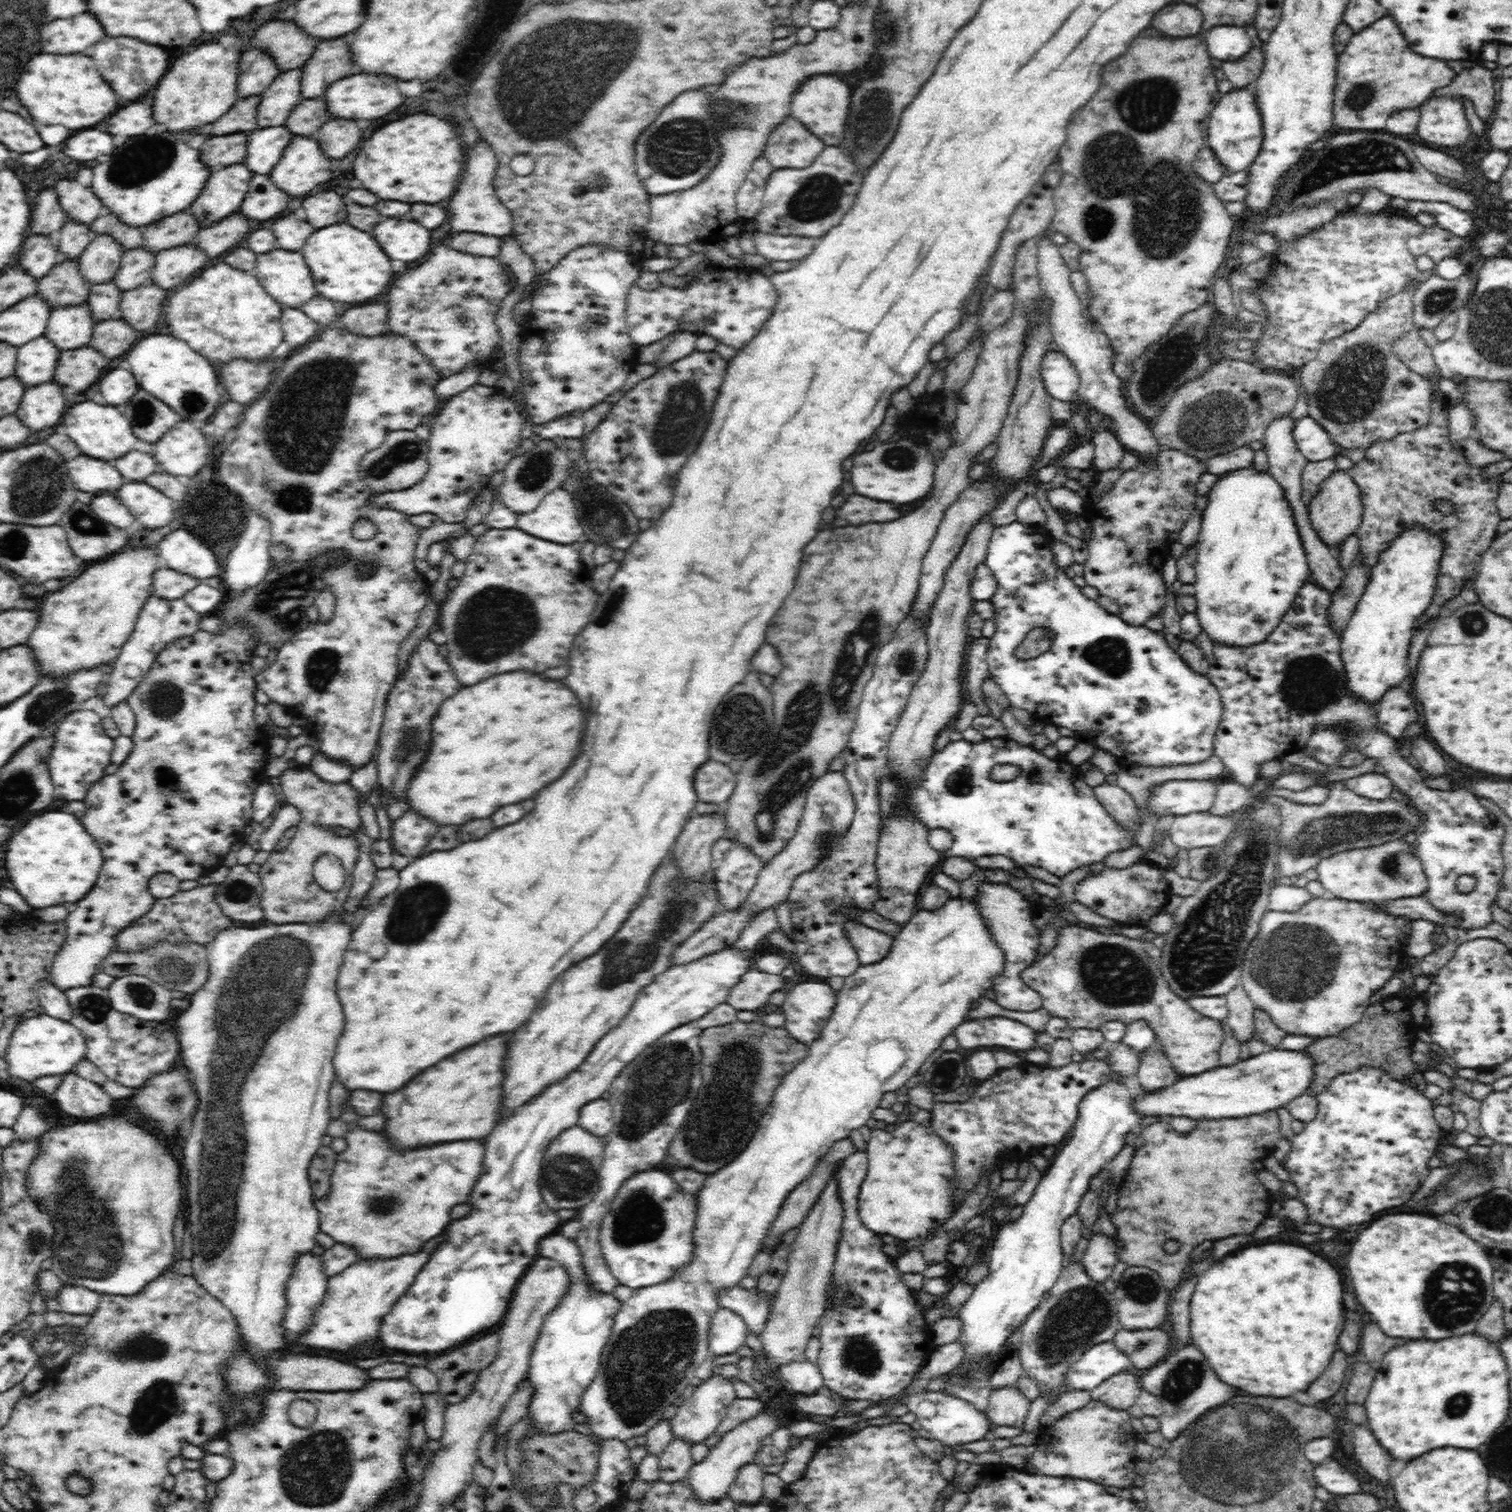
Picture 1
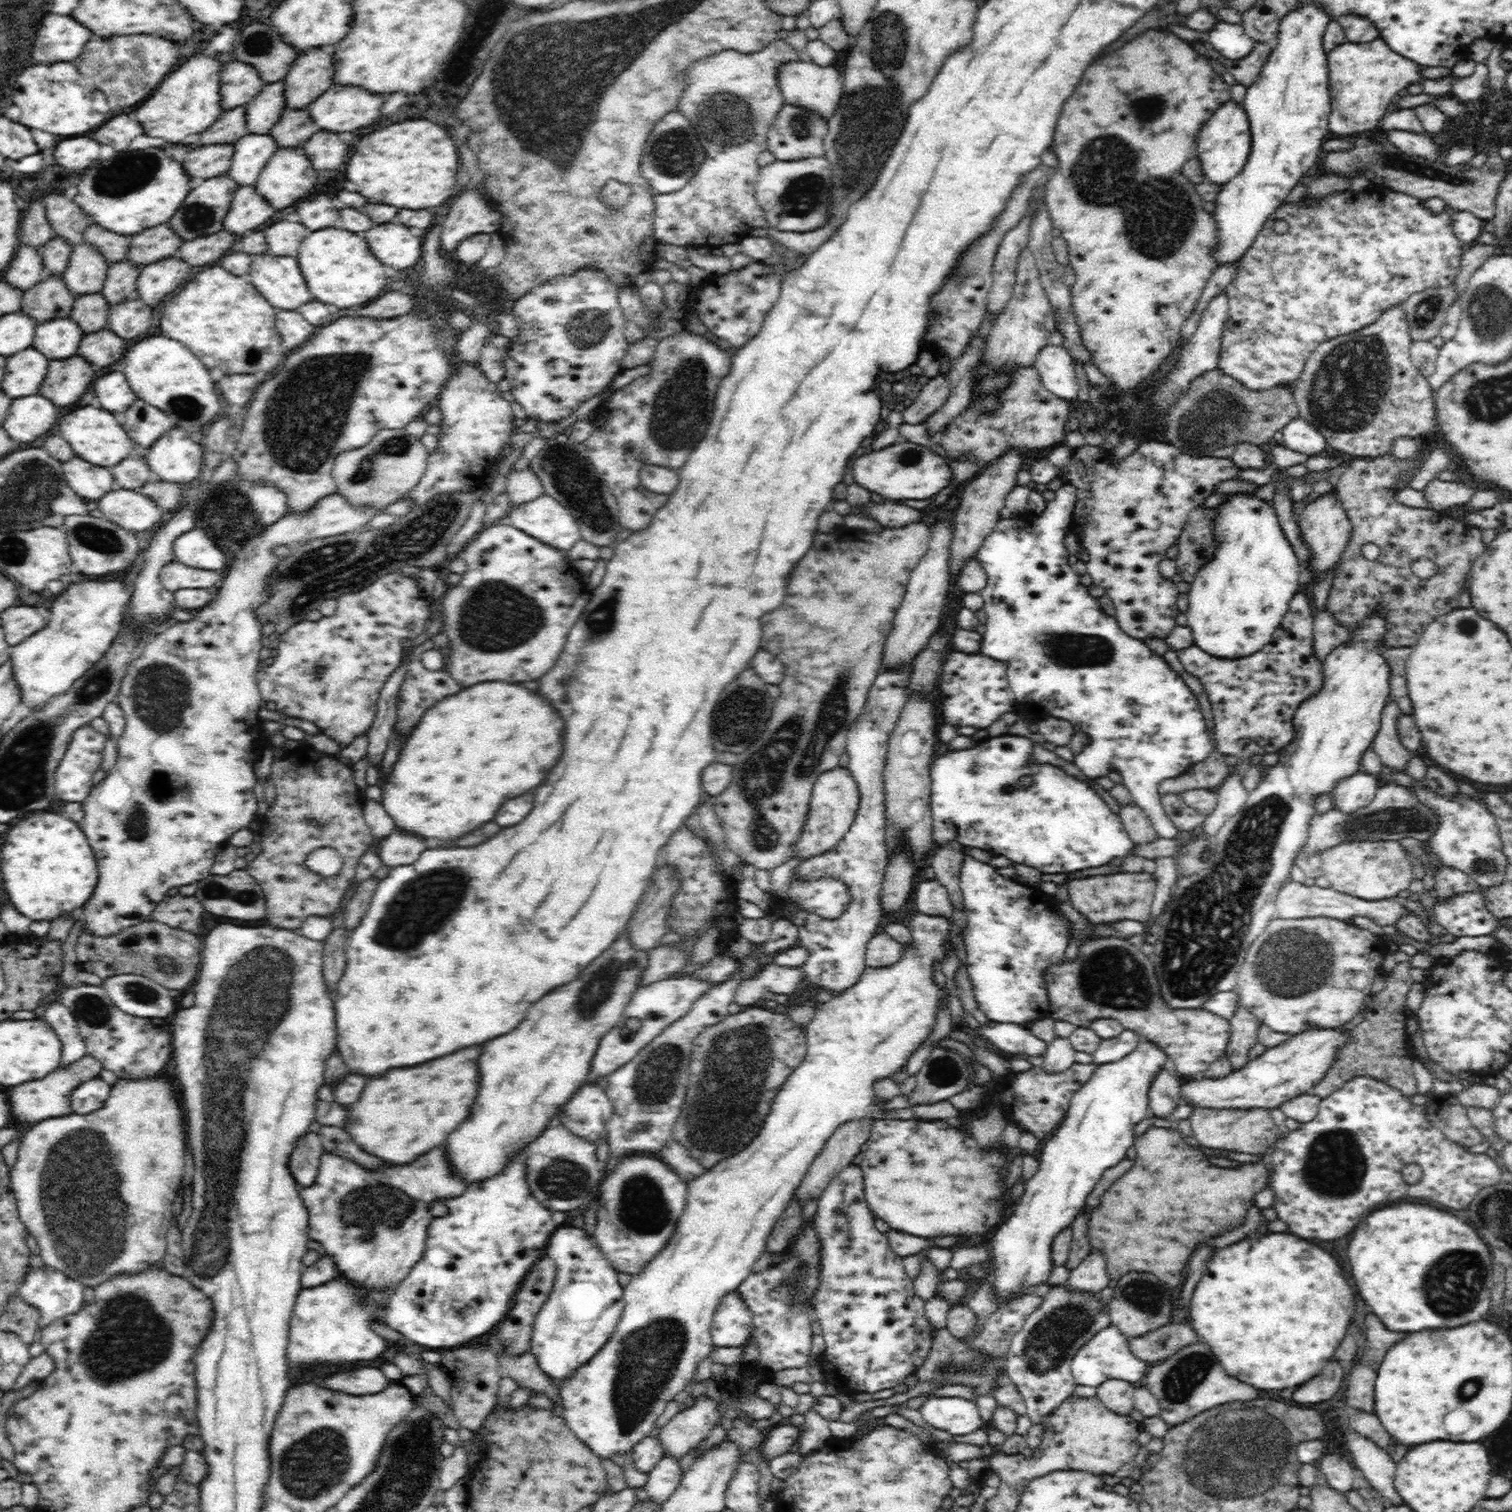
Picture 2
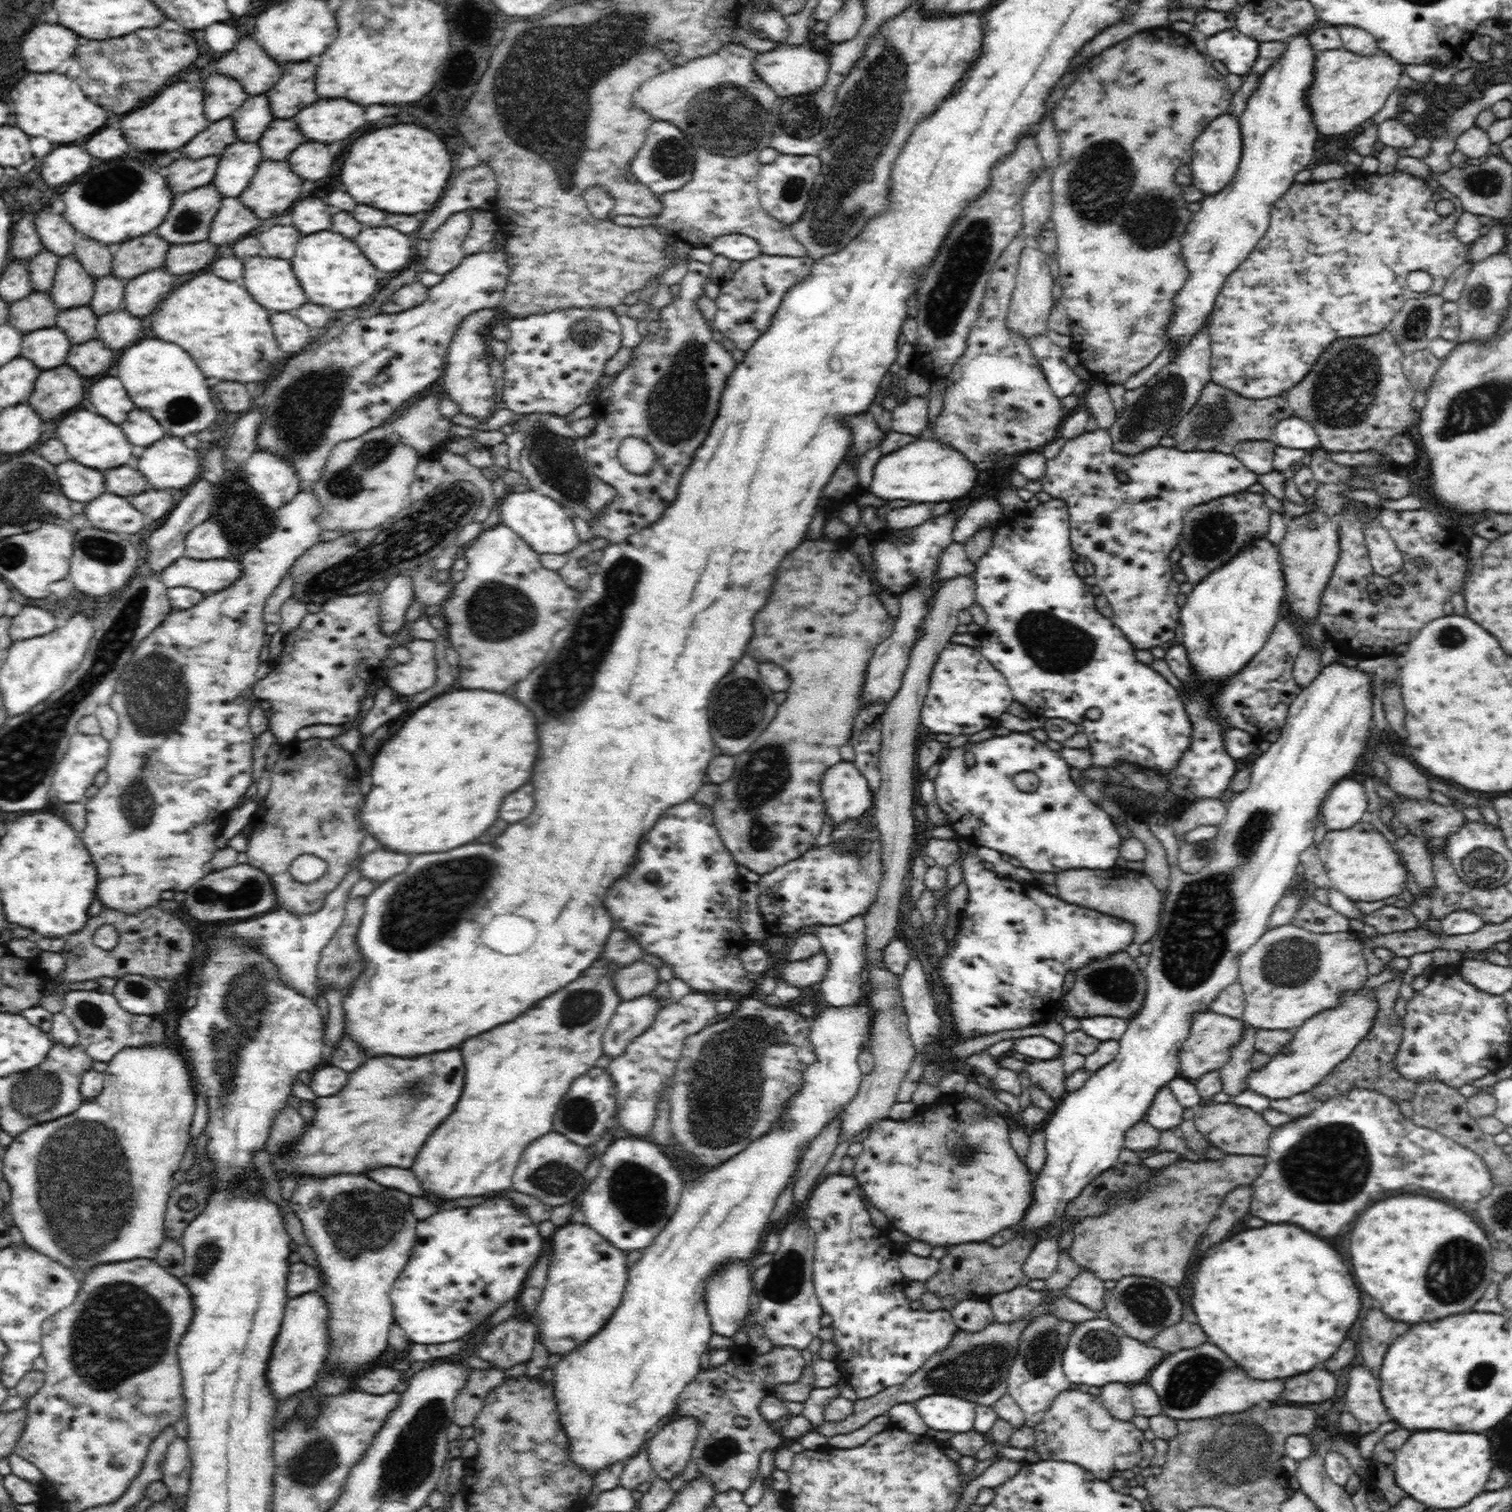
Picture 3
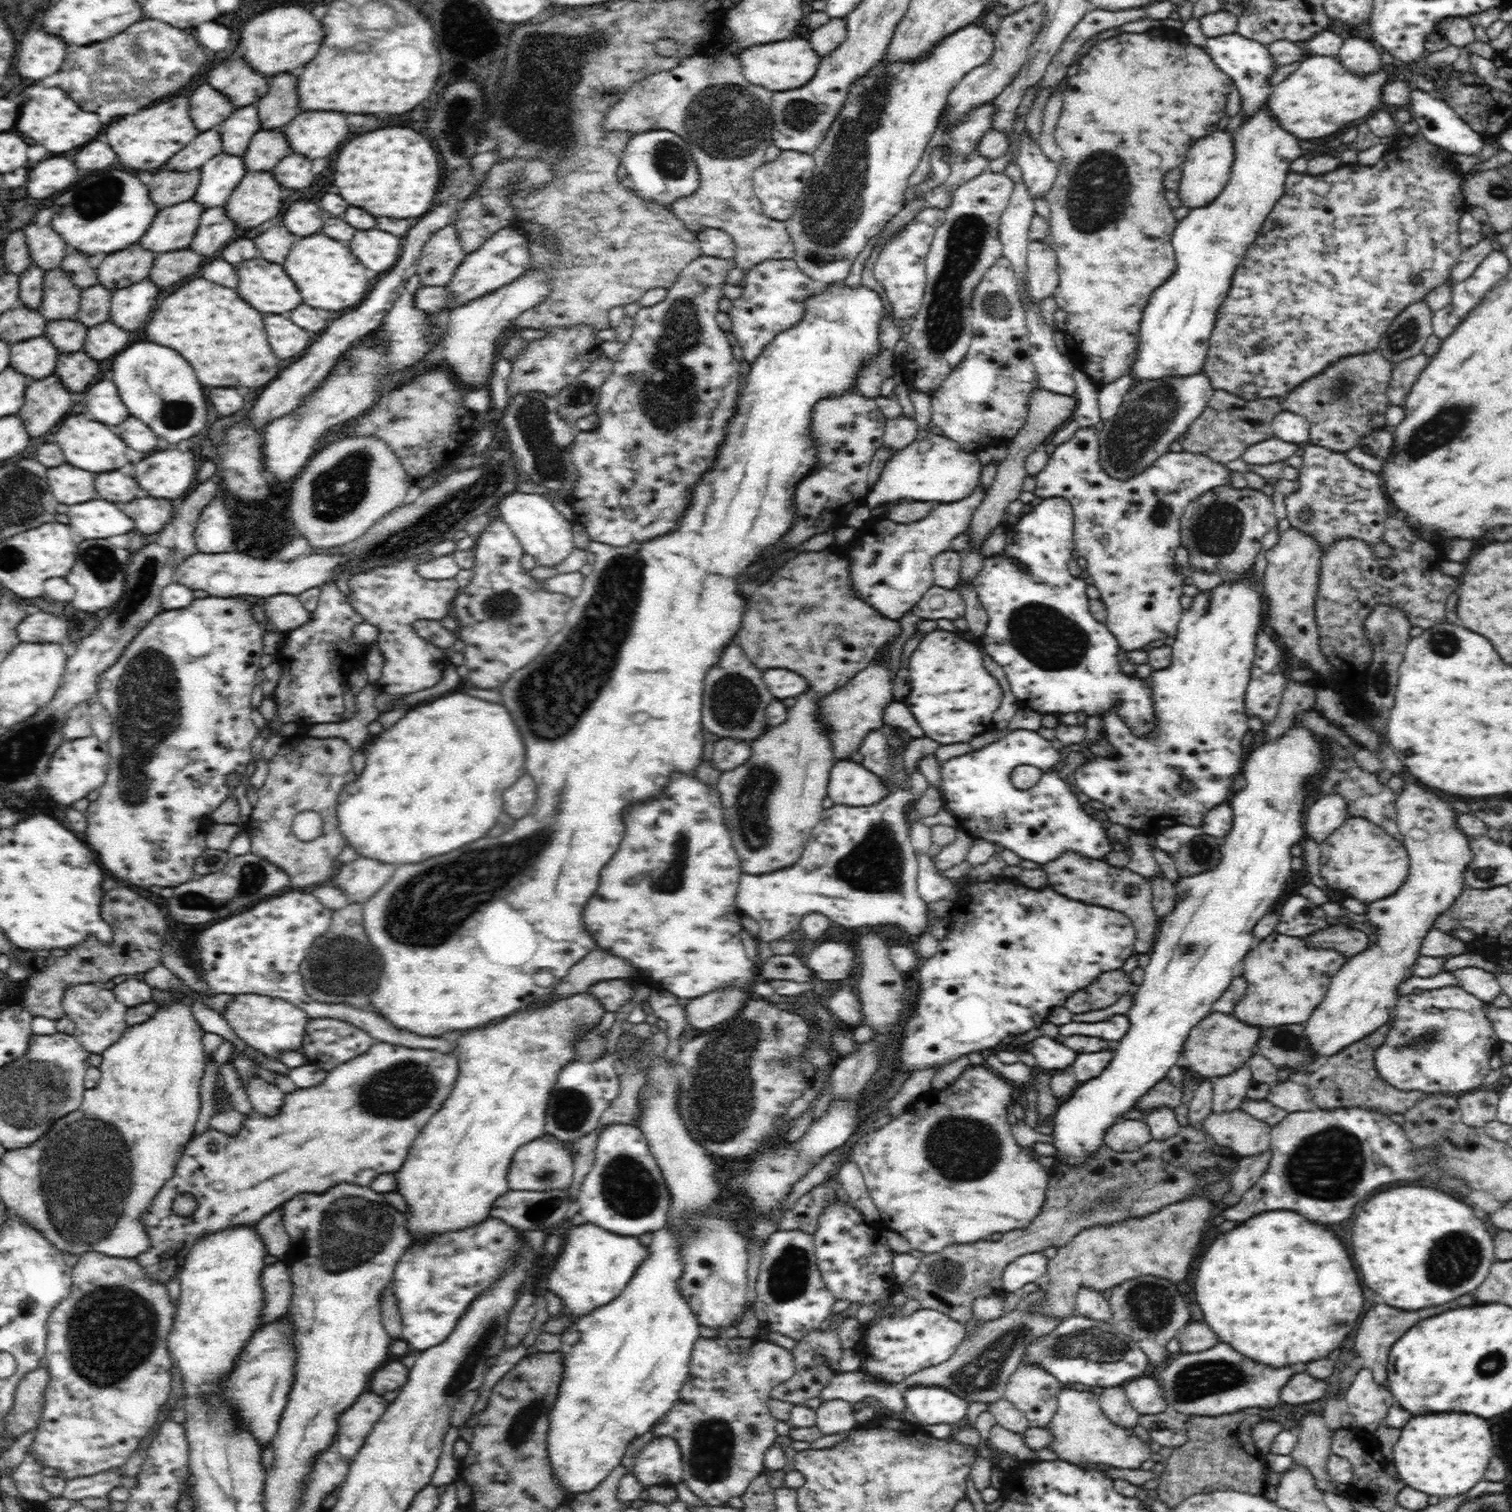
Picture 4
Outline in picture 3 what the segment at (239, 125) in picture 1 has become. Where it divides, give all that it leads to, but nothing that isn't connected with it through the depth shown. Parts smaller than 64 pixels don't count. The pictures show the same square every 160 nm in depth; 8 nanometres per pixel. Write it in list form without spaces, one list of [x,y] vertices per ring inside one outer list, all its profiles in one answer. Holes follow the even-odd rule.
[[[231,117],[222,118],[210,123],[210,126],[199,132],[190,142],[187,142],[182,151],[188,158],[204,158],[208,155],[221,155],[227,146],[237,140],[234,121]]]

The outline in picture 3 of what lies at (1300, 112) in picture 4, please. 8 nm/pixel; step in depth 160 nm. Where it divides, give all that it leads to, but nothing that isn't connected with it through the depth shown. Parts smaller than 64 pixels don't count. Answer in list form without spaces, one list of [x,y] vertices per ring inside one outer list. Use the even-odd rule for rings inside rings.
[[[1343,48],[1317,51],[1314,78],[1307,90],[1307,107],[1320,134],[1346,134],[1380,112],[1394,90],[1400,90],[1398,80],[1404,64],[1391,55],[1360,56]]]

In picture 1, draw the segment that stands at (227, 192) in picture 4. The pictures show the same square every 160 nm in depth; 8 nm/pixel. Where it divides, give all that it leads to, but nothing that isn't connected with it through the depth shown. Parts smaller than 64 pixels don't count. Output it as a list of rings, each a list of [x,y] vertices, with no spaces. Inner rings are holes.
[[[285,125],[256,128],[249,131],[247,135],[247,151],[243,163],[254,175],[269,175],[272,168],[282,158],[286,146],[294,138]]]

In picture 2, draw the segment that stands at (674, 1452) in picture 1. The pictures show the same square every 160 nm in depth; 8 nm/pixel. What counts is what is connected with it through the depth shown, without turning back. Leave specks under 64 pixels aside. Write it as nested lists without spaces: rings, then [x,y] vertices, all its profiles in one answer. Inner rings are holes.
[[[665,1455],[658,1464],[647,1473],[648,1478],[644,1486],[649,1499],[657,1505],[666,1502],[671,1494],[680,1486],[683,1472],[680,1469],[679,1458]]]

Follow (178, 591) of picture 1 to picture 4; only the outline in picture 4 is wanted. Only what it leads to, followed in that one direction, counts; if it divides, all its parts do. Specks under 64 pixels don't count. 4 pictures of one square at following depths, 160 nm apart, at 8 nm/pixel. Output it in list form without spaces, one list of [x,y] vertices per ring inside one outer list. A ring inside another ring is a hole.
[[[236,550],[216,554],[198,552],[176,564],[173,578],[174,582],[192,590],[206,590],[209,596],[218,599],[247,594],[266,598],[277,594],[299,595],[308,588],[320,587],[331,581],[340,564],[346,564],[346,557],[342,553],[311,553],[285,562],[274,558],[244,556]]]

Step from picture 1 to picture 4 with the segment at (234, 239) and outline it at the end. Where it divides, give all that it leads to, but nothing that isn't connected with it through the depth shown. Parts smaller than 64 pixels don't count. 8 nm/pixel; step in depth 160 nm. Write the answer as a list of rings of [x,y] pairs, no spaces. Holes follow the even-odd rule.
[[[190,248],[159,253],[155,256],[147,278],[159,288],[164,288],[164,286],[175,284],[182,278],[198,272],[205,259],[206,257]]]

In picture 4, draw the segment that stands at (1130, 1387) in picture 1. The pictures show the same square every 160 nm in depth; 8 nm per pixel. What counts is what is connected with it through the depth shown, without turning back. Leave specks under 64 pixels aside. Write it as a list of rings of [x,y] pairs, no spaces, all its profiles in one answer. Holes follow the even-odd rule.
[[[1122,1386],[1105,1388],[1100,1394],[1099,1403],[1110,1422],[1120,1428],[1134,1428],[1141,1415],[1131,1404]]]

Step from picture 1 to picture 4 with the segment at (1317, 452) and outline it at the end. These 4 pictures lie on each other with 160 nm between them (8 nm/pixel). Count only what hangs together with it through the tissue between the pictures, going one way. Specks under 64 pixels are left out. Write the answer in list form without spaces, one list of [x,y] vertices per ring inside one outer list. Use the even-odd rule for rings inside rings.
[[[1282,409],[1272,419],[1273,436],[1284,442],[1300,444],[1310,438],[1310,425],[1307,418],[1301,414]]]

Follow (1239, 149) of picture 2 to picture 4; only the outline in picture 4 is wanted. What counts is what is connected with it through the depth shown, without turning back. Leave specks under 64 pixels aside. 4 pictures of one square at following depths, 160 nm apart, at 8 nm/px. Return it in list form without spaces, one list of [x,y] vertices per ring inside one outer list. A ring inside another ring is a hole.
[[[1217,128],[1212,131],[1212,134],[1196,140],[1187,150],[1186,160],[1181,165],[1182,177],[1179,184],[1179,196],[1182,207],[1196,209],[1210,204],[1227,185],[1234,157],[1233,135],[1226,128]]]

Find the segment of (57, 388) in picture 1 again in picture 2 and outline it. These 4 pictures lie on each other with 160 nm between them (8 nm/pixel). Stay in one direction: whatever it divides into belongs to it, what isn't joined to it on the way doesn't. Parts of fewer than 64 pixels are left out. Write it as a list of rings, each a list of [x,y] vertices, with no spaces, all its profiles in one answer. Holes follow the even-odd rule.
[[[42,394],[15,398],[1,426],[14,442],[34,442],[60,418],[60,410]]]

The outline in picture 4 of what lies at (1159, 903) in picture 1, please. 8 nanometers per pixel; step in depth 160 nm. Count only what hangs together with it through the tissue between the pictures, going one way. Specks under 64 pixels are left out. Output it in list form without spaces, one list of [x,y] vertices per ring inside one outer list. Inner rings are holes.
[[[1068,851],[1043,865],[1048,875],[1049,888],[1072,899],[1080,900],[1089,906],[1100,905],[1130,918],[1135,928],[1134,948],[1136,954],[1150,953],[1159,932],[1159,919],[1155,915],[1152,902],[1150,880],[1127,868],[1110,866],[1103,860],[1085,857]]]

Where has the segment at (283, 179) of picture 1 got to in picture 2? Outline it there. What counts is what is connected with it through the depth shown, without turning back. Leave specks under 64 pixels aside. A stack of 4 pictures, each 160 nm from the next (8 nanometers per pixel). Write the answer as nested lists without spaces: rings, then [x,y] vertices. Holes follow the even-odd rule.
[[[301,147],[278,149],[258,175],[254,184],[257,193],[261,194],[270,205],[276,206],[276,210],[294,204],[298,198],[306,196],[312,190],[314,182],[318,180],[318,172],[312,168],[310,162]]]

